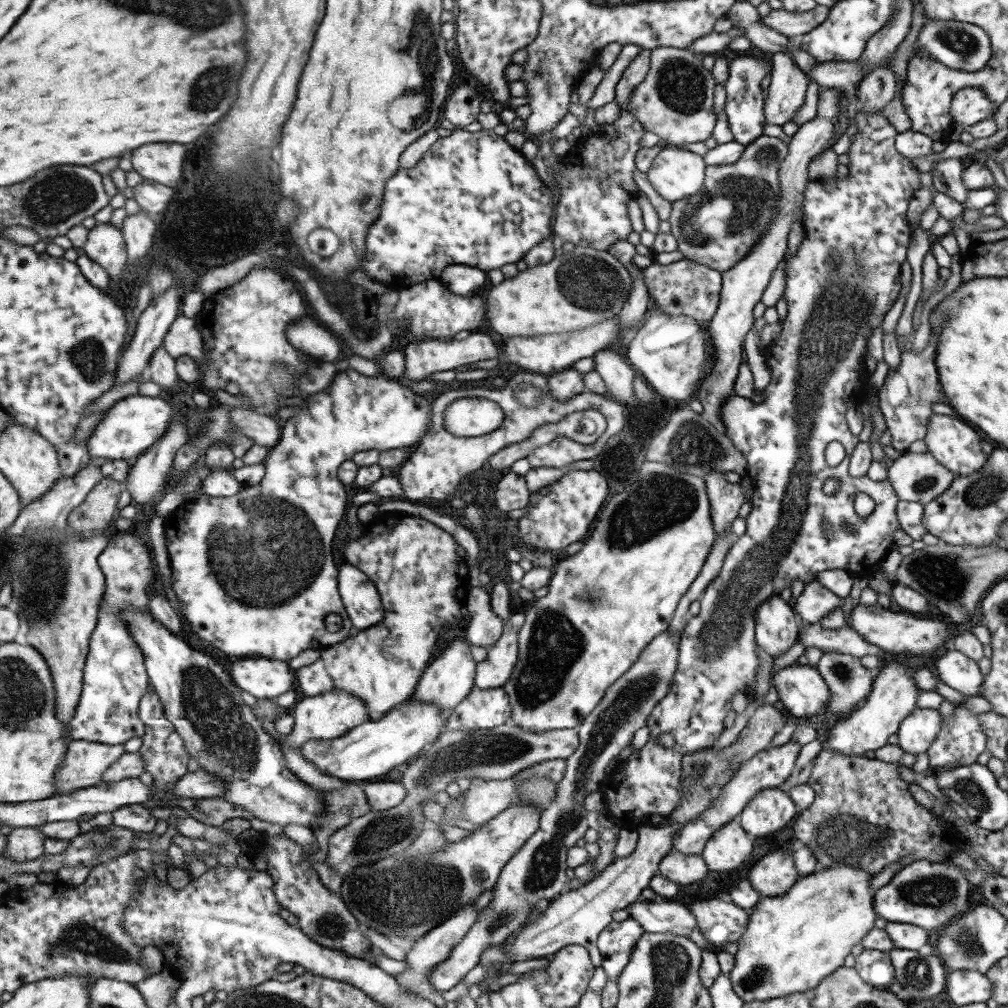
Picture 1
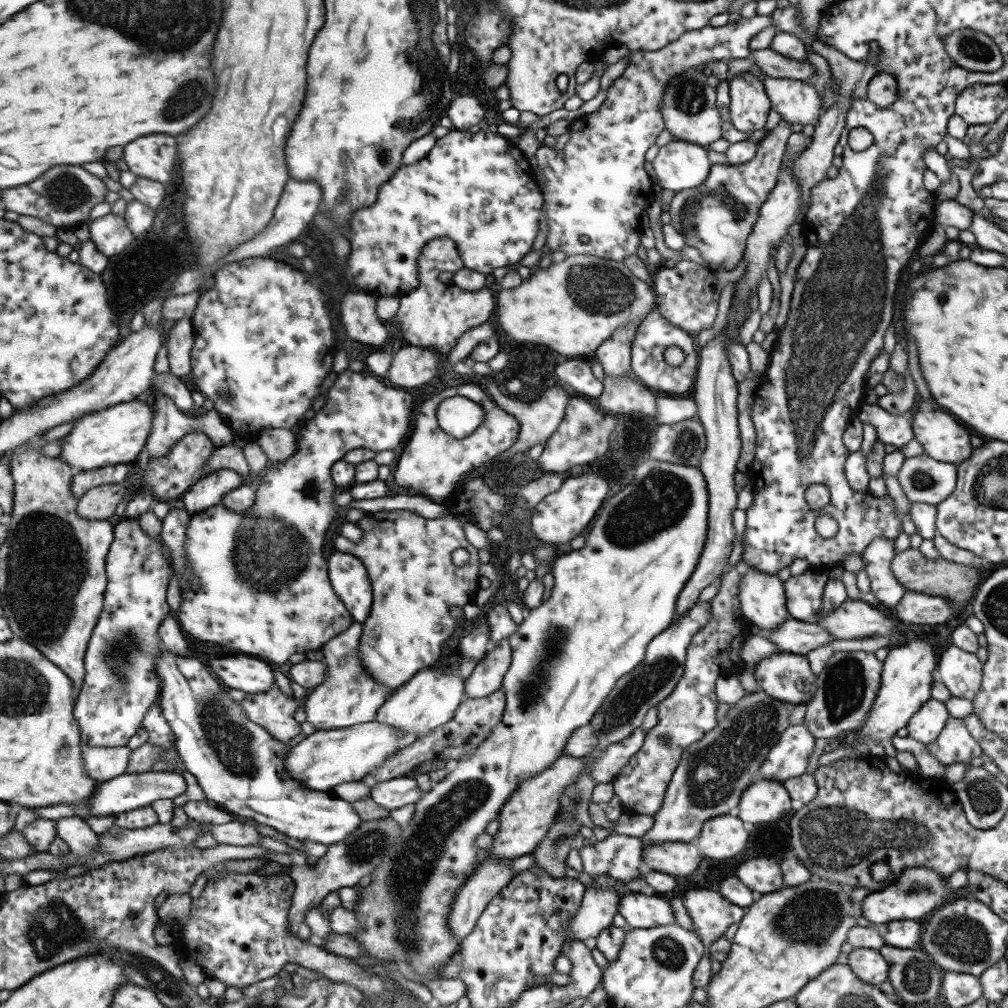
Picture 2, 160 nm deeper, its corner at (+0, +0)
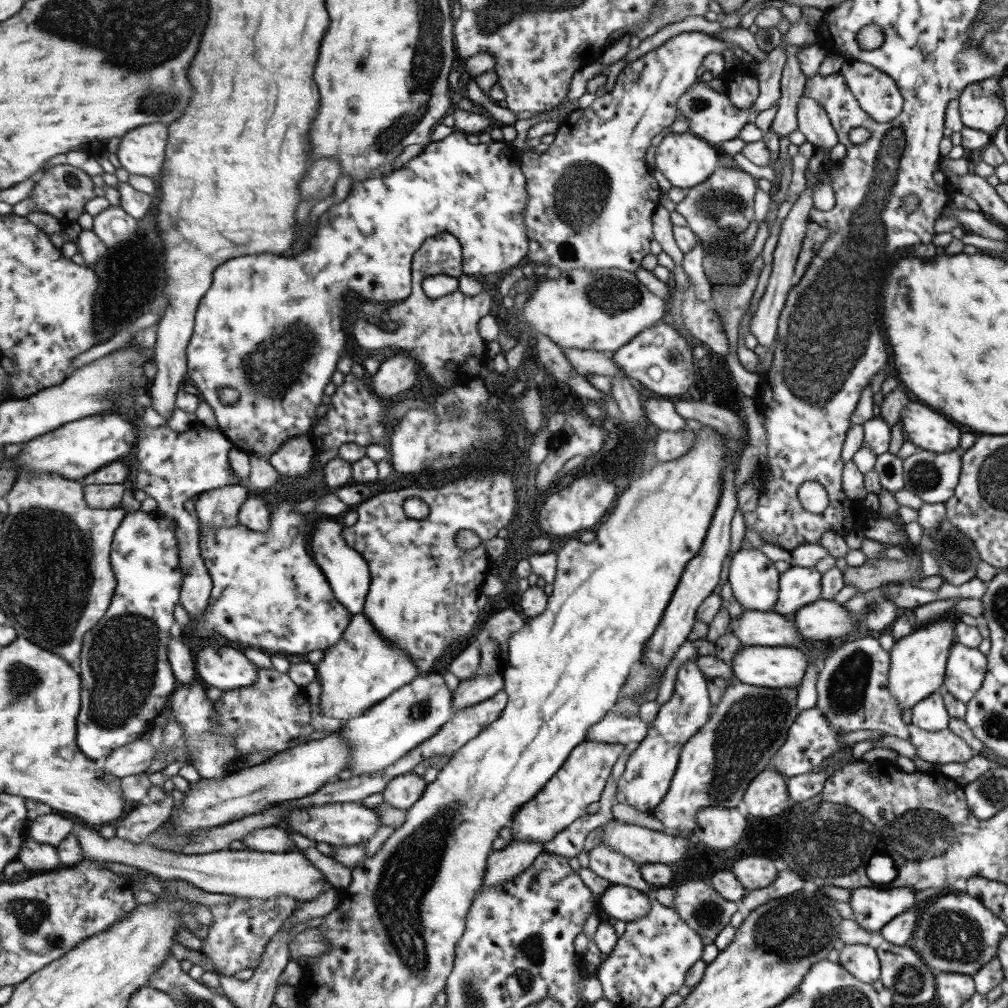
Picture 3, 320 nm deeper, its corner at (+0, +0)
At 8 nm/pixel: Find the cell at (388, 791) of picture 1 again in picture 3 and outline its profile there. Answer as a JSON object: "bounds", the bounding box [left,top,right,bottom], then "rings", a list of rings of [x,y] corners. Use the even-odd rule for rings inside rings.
{"bounds":[382,773,427,812],"rings":[[[408,773],[391,781],[382,794],[391,806],[408,812],[422,798],[427,786],[425,778]]]}

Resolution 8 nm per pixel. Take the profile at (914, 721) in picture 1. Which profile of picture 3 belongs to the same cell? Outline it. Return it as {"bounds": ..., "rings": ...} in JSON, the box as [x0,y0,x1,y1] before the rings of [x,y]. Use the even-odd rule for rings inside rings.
{"bounds":[910,690,950,732],"rings":[[[937,690],[932,692],[927,698],[914,704],[910,708],[912,714],[910,719],[911,726],[918,726],[919,728],[922,728],[923,731],[927,732],[940,731],[947,727],[950,715],[946,711],[942,697],[940,690]]]}

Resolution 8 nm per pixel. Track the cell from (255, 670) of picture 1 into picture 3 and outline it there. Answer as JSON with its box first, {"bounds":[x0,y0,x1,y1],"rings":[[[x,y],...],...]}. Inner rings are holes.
{"bounds":[196,648,259,691],"rings":[[[205,648],[199,652],[196,671],[208,687],[233,691],[251,686],[259,679],[259,668],[243,651],[231,648]]]}

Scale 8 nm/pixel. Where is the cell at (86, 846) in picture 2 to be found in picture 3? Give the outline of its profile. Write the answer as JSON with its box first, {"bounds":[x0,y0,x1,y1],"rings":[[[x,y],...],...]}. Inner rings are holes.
{"bounds":[75,824,328,901],"rings":[[[75,824],[75,834],[84,850],[84,860],[118,862],[134,866],[143,872],[164,880],[186,880],[211,893],[223,893],[247,898],[277,898],[292,896],[299,901],[312,901],[328,888],[328,878],[300,851],[285,853],[245,850],[225,850],[207,854],[183,854],[175,851],[159,850],[151,844],[133,843],[121,838],[107,839],[89,826]]]}

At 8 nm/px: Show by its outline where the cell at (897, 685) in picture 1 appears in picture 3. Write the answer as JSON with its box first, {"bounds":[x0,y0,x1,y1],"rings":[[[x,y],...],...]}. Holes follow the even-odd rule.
{"bounds":[888,616,956,713],"rings":[[[945,616],[918,627],[914,626],[906,637],[897,639],[888,650],[888,689],[890,695],[898,702],[900,713],[942,688],[946,658],[951,645],[955,643],[956,621],[953,616]]]}

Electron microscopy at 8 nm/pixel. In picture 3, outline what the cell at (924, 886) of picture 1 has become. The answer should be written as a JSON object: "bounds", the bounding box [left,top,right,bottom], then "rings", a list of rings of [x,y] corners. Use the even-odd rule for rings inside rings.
{"bounds":[848,886,916,932],"rings":[[[910,886],[852,889],[848,903],[853,921],[869,932],[879,931],[895,916],[914,910],[916,892]]]}

